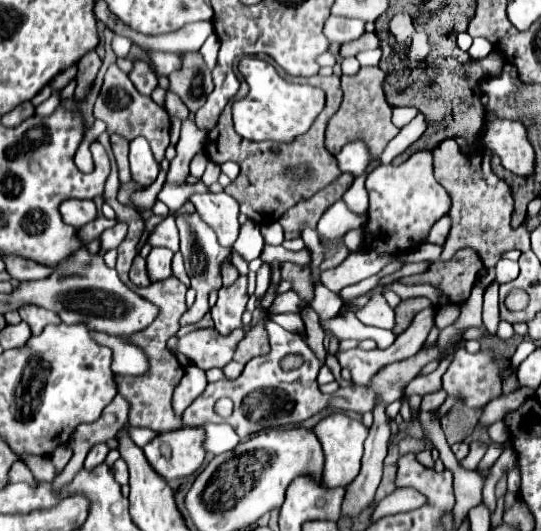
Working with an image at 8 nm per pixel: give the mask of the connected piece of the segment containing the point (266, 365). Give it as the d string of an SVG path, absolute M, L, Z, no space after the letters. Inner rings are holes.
M267 320L267 334L271 338L271 352L267 356L251 358L245 364L245 370L241 372L237 380L207 384L205 392L183 412L185 426L201 426L201 424L213 422L215 402L223 396L229 396L233 400L233 414L227 418L227 424L231 424L239 436L247 436L247 434L253 434L265 428L299 424L311 418L313 414L321 412L325 406L329 406L331 396L323 394L317 384L319 360L309 350L309 346L299 336L283 330L281 326L277 326L271 320ZM285 354L301 354L305 358L303 366L299 366L297 370L285 372L279 364Z

